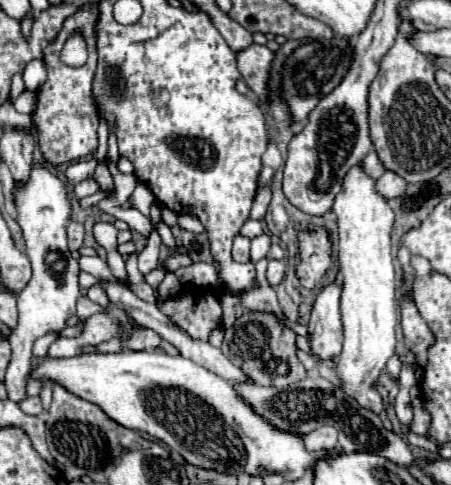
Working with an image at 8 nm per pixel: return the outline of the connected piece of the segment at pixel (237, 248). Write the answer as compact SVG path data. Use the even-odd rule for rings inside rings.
M237 233L233 239L233 259L239 263L247 263L249 249L251 249L251 239L245 239L241 233Z

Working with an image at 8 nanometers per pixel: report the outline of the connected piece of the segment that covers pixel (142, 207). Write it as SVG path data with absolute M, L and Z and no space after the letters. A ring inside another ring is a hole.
M141 183L141 187L137 187L131 195L131 201L133 201L133 207L139 209L143 215L149 217L151 203L155 201L155 195L151 193L151 189L147 185Z

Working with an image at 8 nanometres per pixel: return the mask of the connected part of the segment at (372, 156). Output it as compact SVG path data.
M371 151L365 159L363 159L363 169L365 169L365 173L369 175L369 177L373 177L373 179L379 179L387 169L385 169L385 165L381 163L381 159L379 159L379 155L375 153L375 151Z

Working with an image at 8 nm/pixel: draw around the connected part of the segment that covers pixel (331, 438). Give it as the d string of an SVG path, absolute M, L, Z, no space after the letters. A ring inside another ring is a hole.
M319 427L305 435L305 447L309 451L321 451L321 449L333 449L337 447L337 429L335 427Z

